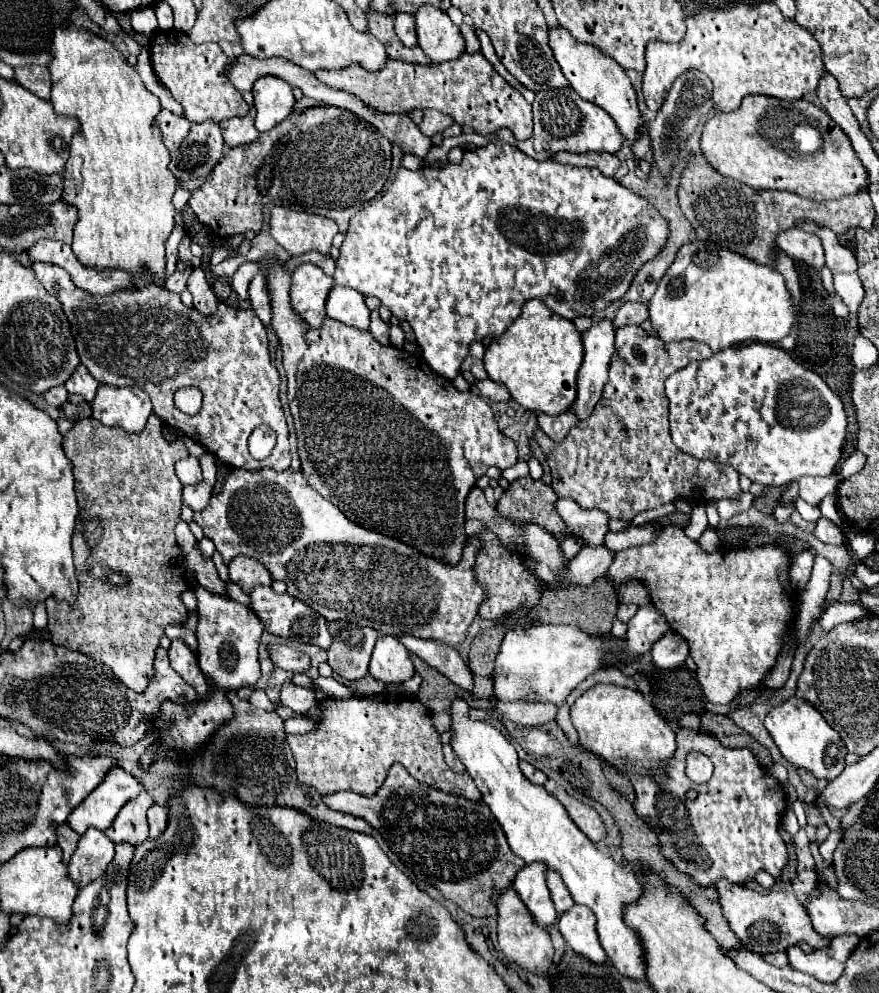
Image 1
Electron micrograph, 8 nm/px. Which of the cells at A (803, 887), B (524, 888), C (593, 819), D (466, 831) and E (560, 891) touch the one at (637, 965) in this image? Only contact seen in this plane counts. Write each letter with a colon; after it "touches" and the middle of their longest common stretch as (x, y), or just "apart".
A: apart
B: touches (539, 862)
C: touches (569, 816)
D: touches (503, 832)
E: touches (564, 883)

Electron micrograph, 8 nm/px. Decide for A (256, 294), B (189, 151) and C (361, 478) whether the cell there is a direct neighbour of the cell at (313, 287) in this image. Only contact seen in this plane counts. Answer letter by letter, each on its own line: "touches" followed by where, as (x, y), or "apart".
A: apart
B: apart
C: touches (297, 312)

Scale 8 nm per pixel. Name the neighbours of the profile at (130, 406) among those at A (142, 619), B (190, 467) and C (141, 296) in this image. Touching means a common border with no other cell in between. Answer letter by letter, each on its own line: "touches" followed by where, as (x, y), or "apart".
A: touches (120, 427)
B: apart
C: touches (129, 386)

